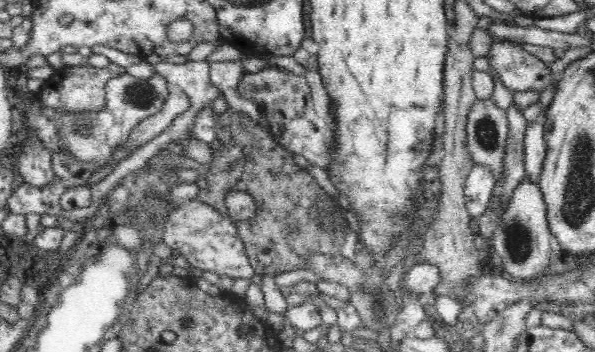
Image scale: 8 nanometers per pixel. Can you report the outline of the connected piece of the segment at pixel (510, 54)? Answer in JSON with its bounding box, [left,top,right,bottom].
[487,35,554,92]

